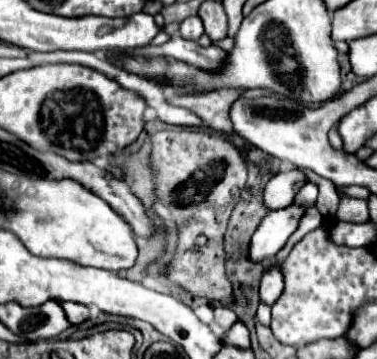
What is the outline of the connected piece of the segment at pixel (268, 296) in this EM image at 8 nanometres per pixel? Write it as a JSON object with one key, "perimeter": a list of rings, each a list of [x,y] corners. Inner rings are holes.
{"perimeter":[[[273,266],[269,272],[263,274],[261,286],[259,286],[259,298],[263,304],[273,306],[283,290],[283,276],[279,272],[279,266]]]}

